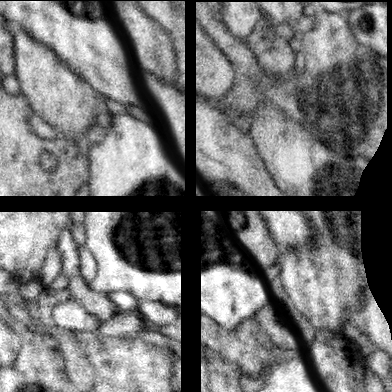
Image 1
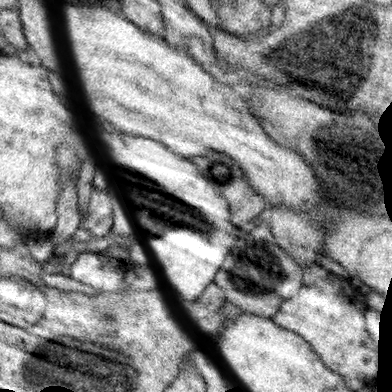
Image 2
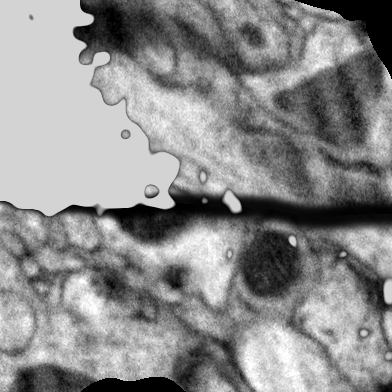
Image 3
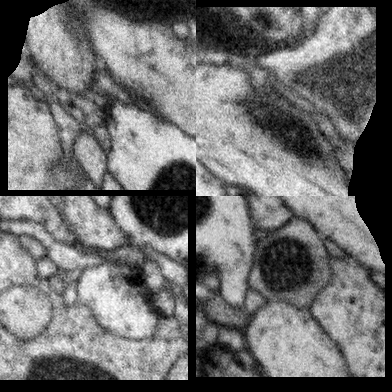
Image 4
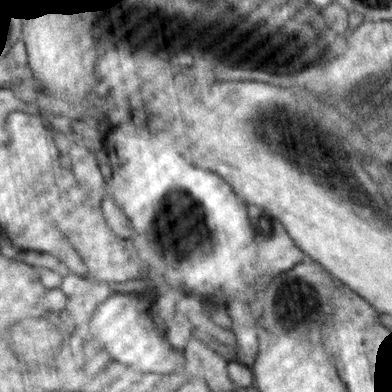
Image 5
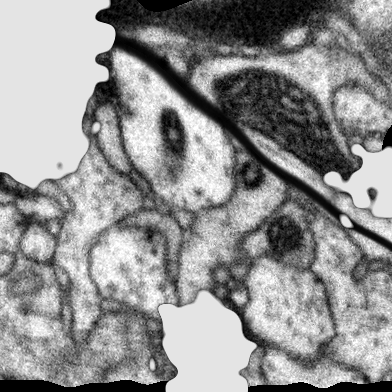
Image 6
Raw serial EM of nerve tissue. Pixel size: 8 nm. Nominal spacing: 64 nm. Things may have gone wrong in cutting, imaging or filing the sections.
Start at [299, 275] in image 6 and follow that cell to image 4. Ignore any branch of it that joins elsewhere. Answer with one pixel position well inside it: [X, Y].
[293, 353]

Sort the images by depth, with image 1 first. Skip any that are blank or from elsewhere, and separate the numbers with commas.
1, 2, 3, 4, 5, 6

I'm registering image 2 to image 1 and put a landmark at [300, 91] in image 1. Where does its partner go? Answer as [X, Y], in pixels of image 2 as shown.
[281, 53]

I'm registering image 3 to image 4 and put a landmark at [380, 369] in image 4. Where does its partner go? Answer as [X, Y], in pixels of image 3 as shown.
[363, 369]

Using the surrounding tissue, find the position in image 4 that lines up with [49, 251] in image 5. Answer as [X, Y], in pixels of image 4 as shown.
[35, 220]

